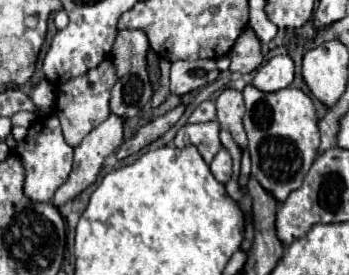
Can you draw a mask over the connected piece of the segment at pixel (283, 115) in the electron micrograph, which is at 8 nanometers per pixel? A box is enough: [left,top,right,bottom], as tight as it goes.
[244,85,320,203]

